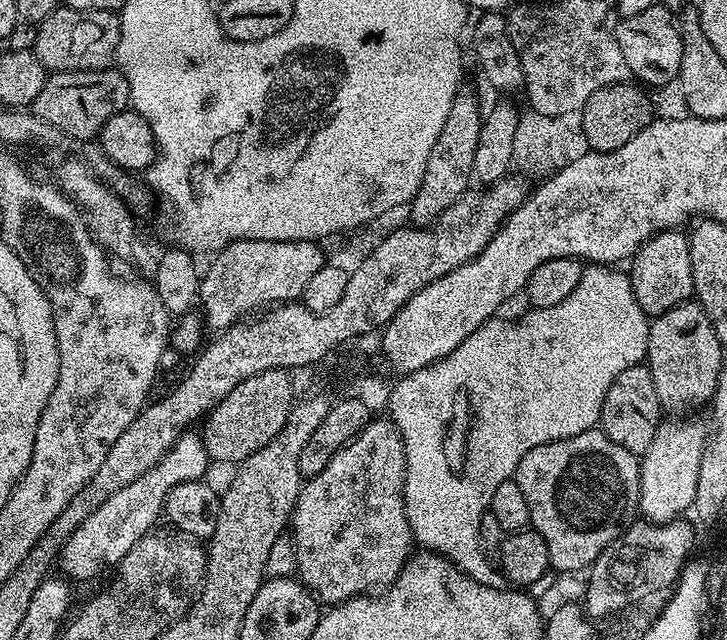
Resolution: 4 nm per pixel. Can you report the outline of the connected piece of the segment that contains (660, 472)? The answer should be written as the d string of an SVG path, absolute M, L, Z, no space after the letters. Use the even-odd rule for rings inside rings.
M684 418L665 419L654 434L654 442L650 442L650 450L646 450L640 462L640 506L639 515L653 524L667 524L685 515L684 511L692 508L698 490L698 466L702 462L706 428L696 420L680 420Z

